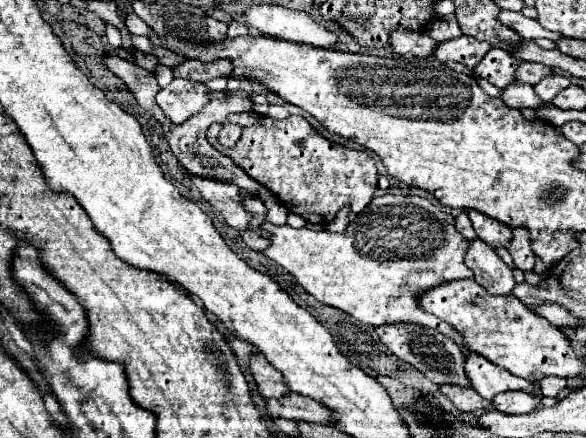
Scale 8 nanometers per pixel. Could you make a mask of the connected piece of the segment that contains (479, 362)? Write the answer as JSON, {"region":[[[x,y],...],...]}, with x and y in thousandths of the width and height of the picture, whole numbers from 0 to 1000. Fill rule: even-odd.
{"region":[[[802,801],[792,806],[792,852],[799,870],[805,870],[802,879],[812,888],[812,897],[836,916],[843,902],[860,897],[860,893],[881,893],[881,888],[904,893],[908,888],[904,870],[891,861],[874,861],[874,852],[867,852],[863,842],[840,833],[833,820]]]}

